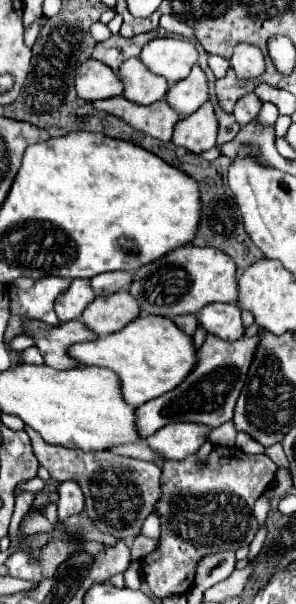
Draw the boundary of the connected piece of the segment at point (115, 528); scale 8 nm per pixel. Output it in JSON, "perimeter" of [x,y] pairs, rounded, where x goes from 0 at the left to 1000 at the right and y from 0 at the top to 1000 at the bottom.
{"perimeter":[[[91,707],[91,720],[105,724],[111,750],[186,796],[260,796],[287,820],[287,849],[321,863],[328,876],[348,882],[375,882],[395,892],[456,889],[490,863],[490,856],[517,846],[544,813],[537,790],[544,773],[517,763],[476,763],[449,757],[409,757],[361,747],[341,750],[287,750],[274,743],[220,743],[213,737],[166,737],[145,724]]]}

